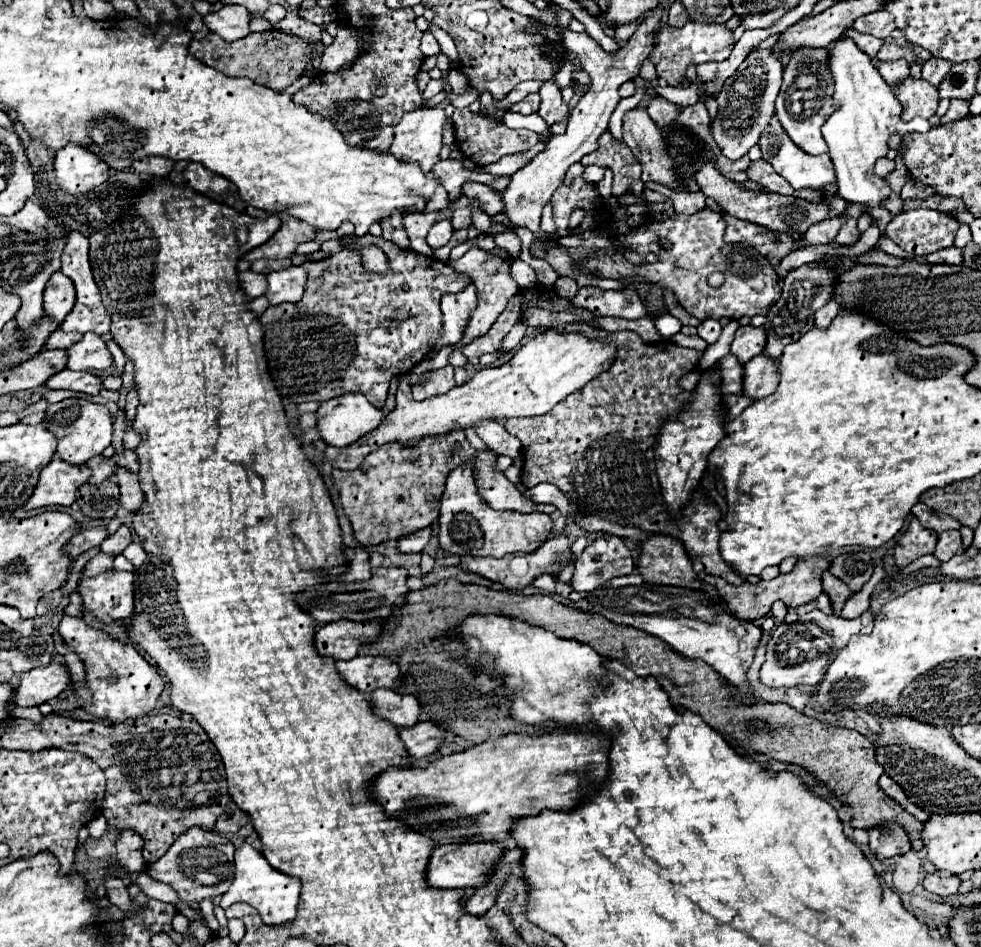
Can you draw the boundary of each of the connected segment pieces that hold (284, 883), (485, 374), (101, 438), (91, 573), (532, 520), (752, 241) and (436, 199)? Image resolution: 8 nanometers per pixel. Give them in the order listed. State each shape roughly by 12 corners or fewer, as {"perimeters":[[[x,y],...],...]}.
{"perimeters":[[[250,843],[236,849],[220,907],[244,901],[266,925],[296,917],[300,881]],[[546,329],[502,367],[396,409],[350,447],[358,469],[386,443],[416,443],[482,419],[548,413],[610,369],[616,343]],[[86,399],[50,405],[56,455],[86,463],[112,439],[110,411]],[[102,553],[86,563],[84,575],[96,577],[112,569],[116,555]],[[472,465],[456,467],[440,505],[438,541],[452,555],[532,553],[544,513],[494,511]],[[724,215],[726,243],[752,245],[774,267],[796,243]],[[438,189],[432,195],[432,201],[428,201],[430,211],[440,211],[448,207],[446,191]]]}

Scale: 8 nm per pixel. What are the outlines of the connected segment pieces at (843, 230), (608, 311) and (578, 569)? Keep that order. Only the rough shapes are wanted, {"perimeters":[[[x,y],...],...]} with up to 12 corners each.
{"perimeters":[[[848,217],[840,227],[834,243],[856,243],[860,233],[856,219]],[[582,287],[570,301],[594,315],[640,319],[648,311],[634,289]],[[616,535],[596,537],[576,559],[572,587],[588,593],[634,571]]]}

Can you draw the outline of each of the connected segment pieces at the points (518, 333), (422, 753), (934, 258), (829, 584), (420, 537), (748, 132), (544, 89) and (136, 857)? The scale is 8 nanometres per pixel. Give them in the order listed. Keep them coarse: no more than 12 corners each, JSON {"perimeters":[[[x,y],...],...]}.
{"perimeters":[[[520,321],[504,337],[498,351],[516,349],[526,335],[526,325]],[[436,723],[400,729],[410,757],[440,749],[450,733]],[[946,247],[926,257],[932,265],[962,265],[962,249]],[[822,577],[822,591],[828,595],[836,613],[852,597],[848,585],[832,577]],[[430,527],[398,539],[402,553],[422,553]],[[758,49],[726,79],[714,141],[738,161],[774,115],[782,61]],[[554,79],[544,81],[538,93],[538,113],[548,129],[568,117],[562,89]],[[132,829],[118,833],[116,849],[128,873],[144,867],[144,839]]]}

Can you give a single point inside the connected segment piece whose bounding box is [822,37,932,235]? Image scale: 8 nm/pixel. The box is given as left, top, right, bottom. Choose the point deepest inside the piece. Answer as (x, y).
(857, 134)

